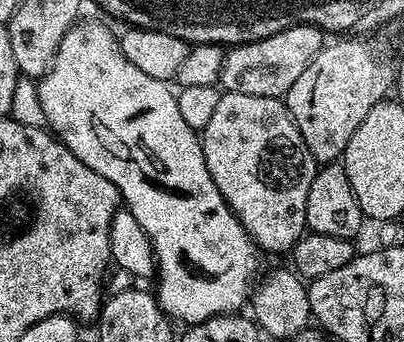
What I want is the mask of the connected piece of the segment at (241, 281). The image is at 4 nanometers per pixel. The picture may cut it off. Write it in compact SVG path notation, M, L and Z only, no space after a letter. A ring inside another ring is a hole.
M83 20L73 23L66 30L62 41L59 42L59 50L55 54L53 65L47 69L44 76L36 81L38 100L42 103L48 127L61 143L67 145L71 154L75 154L75 158L79 158L79 162L83 162L83 166L91 166L91 170L95 170L95 174L103 174L103 178L107 178L107 182L111 182L120 190L124 207L133 215L135 222L139 222L139 226L143 226L149 244L153 247L155 281L157 280L155 295L161 311L169 317L170 321L182 320L182 325L188 326L203 322L207 318L240 313L244 309L241 307L246 307L251 289L259 276L259 273L257 274L259 248L247 234L247 230L241 225L239 218L235 218L235 214L227 206L223 194L219 194L219 186L215 186L215 182L207 170L207 162L203 158L201 137L194 128L187 126L187 122L183 122L183 118L179 114L177 92L169 89L170 85L166 81L151 78L151 74L143 74L143 70L136 68L132 62L127 62L127 58L121 53L118 37L115 32L113 36L112 30L107 25L100 24L97 20Z

